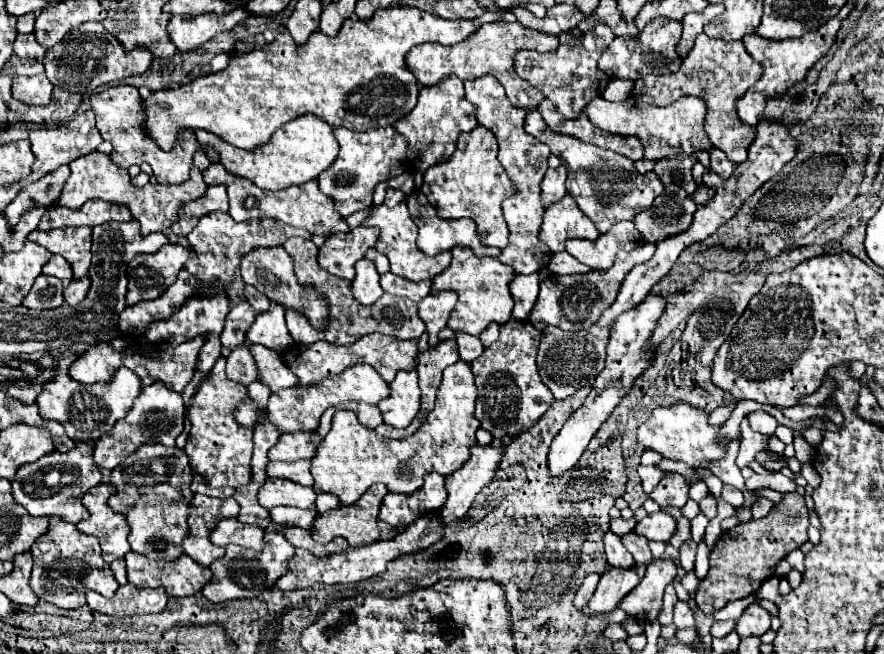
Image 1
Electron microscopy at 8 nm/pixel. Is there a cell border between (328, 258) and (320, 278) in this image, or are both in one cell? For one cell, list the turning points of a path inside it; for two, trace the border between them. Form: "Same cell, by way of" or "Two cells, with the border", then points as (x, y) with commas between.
Two cells, with the border (319, 248), (318, 263), (320, 267), (323, 267), (336, 277), (341, 277), (351, 282)

